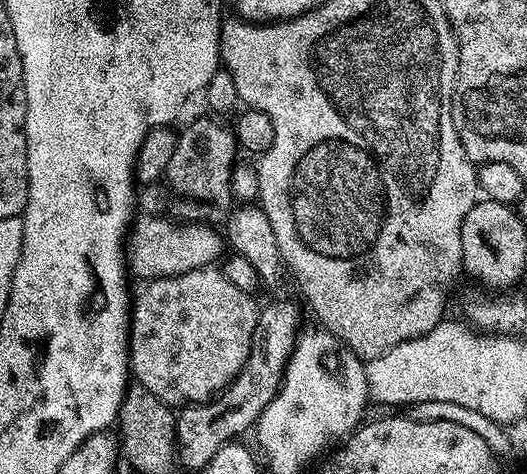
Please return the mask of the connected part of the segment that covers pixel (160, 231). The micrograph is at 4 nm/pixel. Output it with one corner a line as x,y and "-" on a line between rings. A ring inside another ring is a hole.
139,216
134,219
129,231
129,270
134,277
136,274
136,279
150,280
177,276
190,270
201,270
210,267
224,257
225,238
222,233
218,234
215,231
218,229
207,224
183,224
187,226
178,226
177,223
170,222
169,219
170,217
167,216

